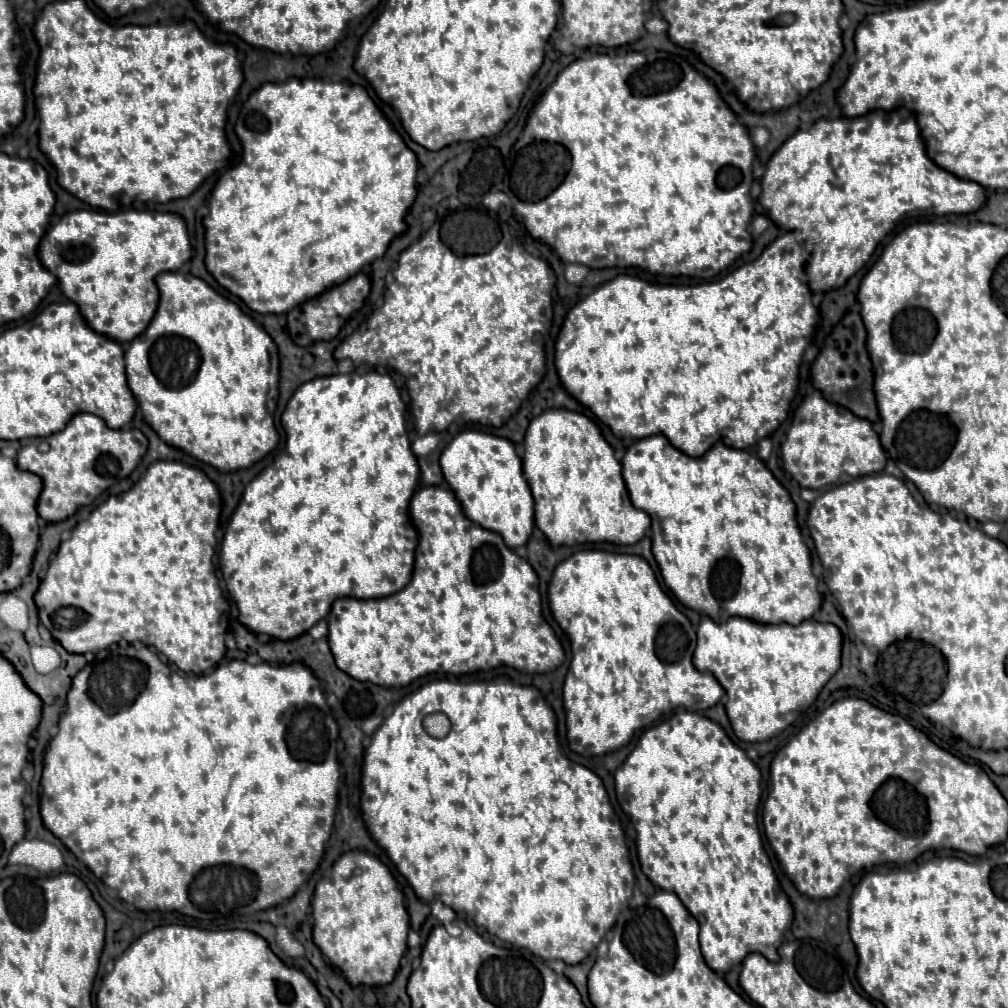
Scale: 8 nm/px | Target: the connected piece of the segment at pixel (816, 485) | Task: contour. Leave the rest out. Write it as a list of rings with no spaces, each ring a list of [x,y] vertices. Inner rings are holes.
[[[814,390],[794,412],[790,432],[782,444],[782,464],[802,488],[826,490],[828,486],[838,484],[842,474],[856,478],[870,472],[882,472],[886,466],[886,452],[866,418],[828,402],[820,390]]]

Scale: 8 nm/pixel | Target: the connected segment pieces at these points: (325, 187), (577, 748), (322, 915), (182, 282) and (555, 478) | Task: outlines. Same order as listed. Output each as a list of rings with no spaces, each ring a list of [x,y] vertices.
[[[292,78],[280,84],[264,84],[242,106],[238,122],[236,122],[236,134],[244,142],[244,158],[236,168],[224,172],[216,188],[212,190],[212,196],[208,202],[210,214],[204,218],[206,266],[212,272],[212,276],[220,282],[220,286],[230,290],[238,298],[242,298],[254,312],[284,314],[292,310],[296,304],[302,304],[304,300],[310,300],[312,296],[318,296],[320,292],[358,274],[366,264],[384,256],[390,242],[396,236],[406,232],[404,216],[408,214],[408,208],[414,204],[414,198],[418,194],[416,190],[418,158],[404,144],[402,136],[386,120],[386,116],[374,104],[374,100],[368,96],[366,88],[358,84],[348,84],[348,82],[324,82],[324,80],[312,80],[312,78],[306,78],[306,80]]]
[[[592,548],[578,550],[570,558],[566,558],[564,562],[560,562],[556,566],[554,576],[550,580],[550,586],[548,586],[548,600],[550,600],[550,608],[552,608],[554,618],[558,620],[558,624],[562,626],[562,630],[568,634],[568,638],[572,642],[572,664],[570,664],[570,670],[566,674],[566,680],[564,680],[564,708],[566,708],[568,740],[570,740],[570,748],[574,752],[578,752],[582,756],[606,754],[610,750],[626,746],[638,730],[648,728],[662,714],[668,714],[668,712],[672,712],[678,706],[692,706],[692,710],[700,712],[702,708],[704,710],[712,708],[724,696],[724,688],[720,686],[720,682],[710,672],[700,672],[700,670],[694,668],[694,664],[692,664],[692,650],[694,650],[694,644],[696,644],[696,630],[694,630],[692,622],[686,618],[686,614],[682,614],[676,608],[676,604],[672,602],[672,598],[662,590],[654,570],[650,568],[650,564],[642,556],[636,556],[636,554],[616,554],[616,552],[592,550]]]
[[[354,850],[342,854],[328,876],[324,876],[312,898],[314,914],[314,942],[322,954],[338,966],[352,984],[388,984],[400,966],[400,958],[406,952],[406,936],[410,930],[410,916],[404,906],[404,894],[398,888],[390,868],[376,856]]]
[[[162,272],[156,278],[156,284],[160,288],[160,304],[158,304],[156,316],[152,318],[148,330],[132,340],[132,344],[126,348],[126,354],[124,354],[126,356],[128,386],[134,392],[146,422],[158,432],[158,436],[164,442],[168,442],[176,448],[182,448],[184,452],[188,452],[196,460],[202,460],[222,472],[232,472],[232,470],[252,466],[254,462],[262,460],[270,450],[274,450],[280,440],[280,434],[274,424],[274,412],[276,412],[276,402],[278,402],[278,382],[280,382],[280,358],[278,358],[278,348],[276,348],[274,340],[260,324],[256,324],[248,314],[244,314],[236,302],[224,298],[210,284],[206,284],[202,278],[192,276],[190,272]]]
[[[552,408],[536,416],[526,430],[522,460],[536,502],[536,526],[550,544],[636,544],[650,528],[650,516],[630,502],[614,448],[586,414]]]

